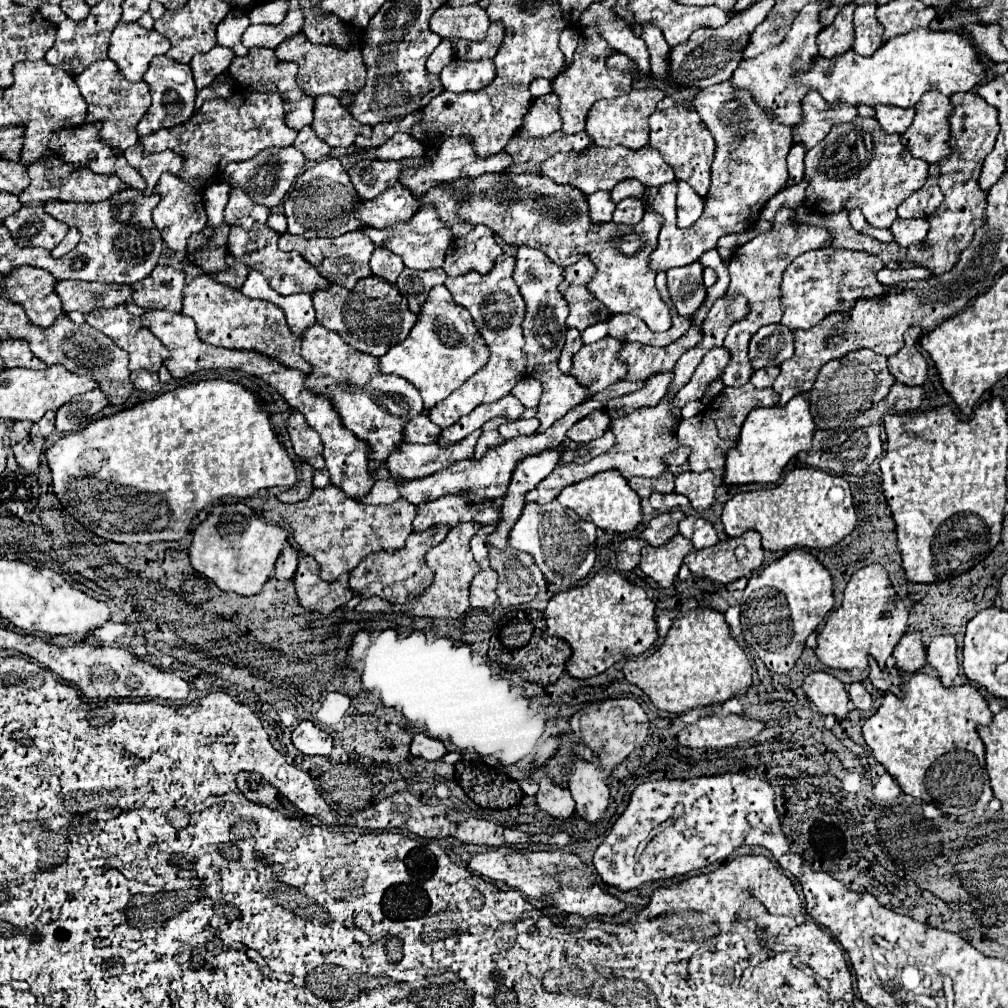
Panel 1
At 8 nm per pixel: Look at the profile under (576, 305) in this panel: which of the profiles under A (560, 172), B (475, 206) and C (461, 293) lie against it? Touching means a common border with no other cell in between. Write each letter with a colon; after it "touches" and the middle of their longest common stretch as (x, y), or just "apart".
A: apart
B: touches (589, 280)
C: apart

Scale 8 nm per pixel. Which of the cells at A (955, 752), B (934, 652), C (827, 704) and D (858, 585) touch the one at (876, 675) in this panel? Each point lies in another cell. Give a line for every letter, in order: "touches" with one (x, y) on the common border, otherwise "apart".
A: touches (895, 693)
B: apart
C: apart
D: touches (877, 664)

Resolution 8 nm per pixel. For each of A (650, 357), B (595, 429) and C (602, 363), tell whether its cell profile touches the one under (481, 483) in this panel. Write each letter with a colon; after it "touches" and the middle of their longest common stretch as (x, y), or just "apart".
A: touches (632, 382)
B: touches (582, 419)
C: touches (605, 388)

